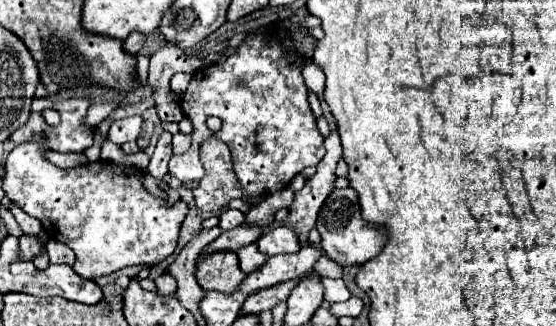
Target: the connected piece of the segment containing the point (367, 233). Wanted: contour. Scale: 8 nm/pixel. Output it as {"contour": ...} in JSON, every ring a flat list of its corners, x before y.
{"contour":[[351,187,335,189,325,199,323,211,319,213,319,219,317,219,317,231,321,233,321,249,323,249,323,253,329,259,333,259,335,263,343,265,343,267,367,263,369,259,377,257,381,253,383,245,387,243,387,237,385,237,383,231,379,231,377,227,363,221,357,193]]}

